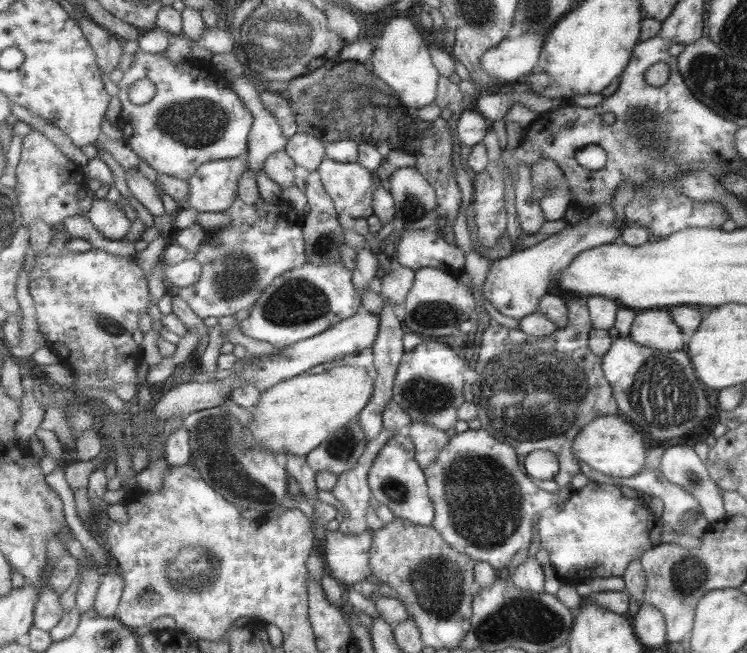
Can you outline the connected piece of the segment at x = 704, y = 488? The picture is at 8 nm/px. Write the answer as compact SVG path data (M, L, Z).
M670 446L662 456L659 469L665 478L680 486L700 501L701 511L709 524L726 517L720 488L709 476L692 446Z

